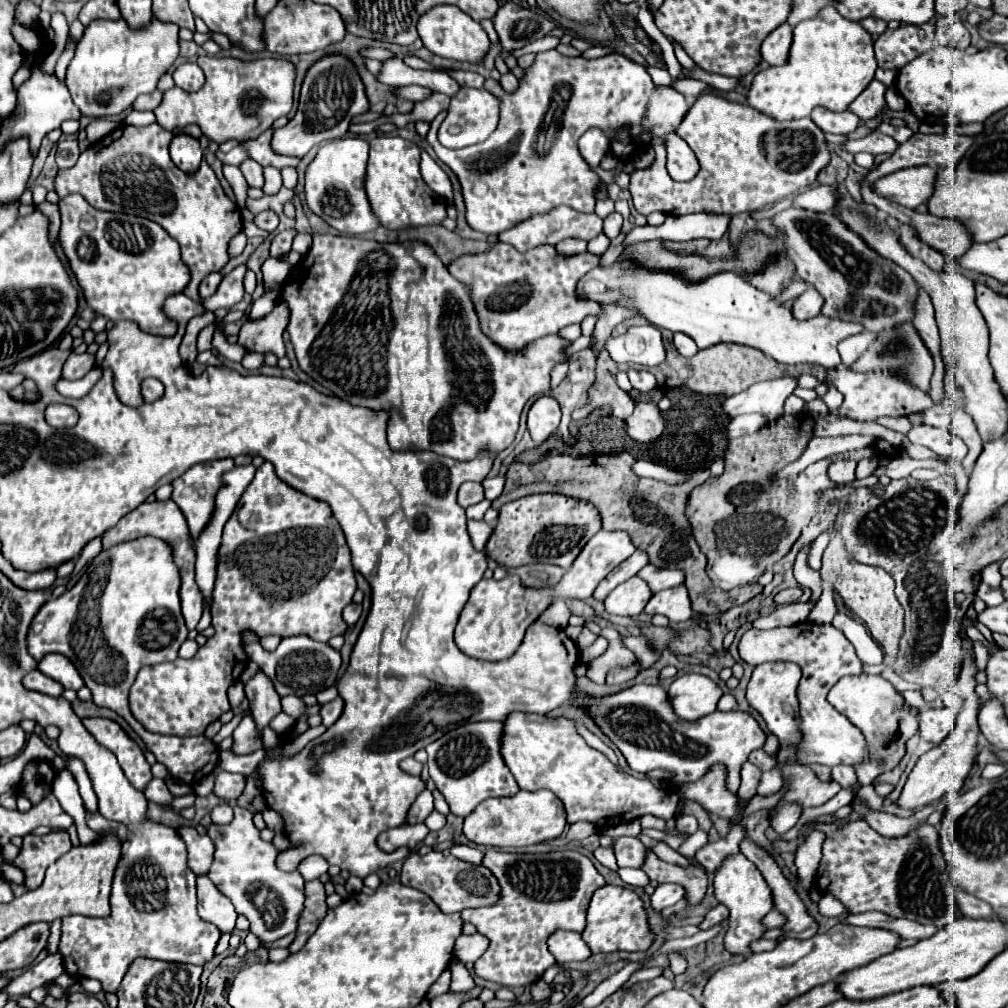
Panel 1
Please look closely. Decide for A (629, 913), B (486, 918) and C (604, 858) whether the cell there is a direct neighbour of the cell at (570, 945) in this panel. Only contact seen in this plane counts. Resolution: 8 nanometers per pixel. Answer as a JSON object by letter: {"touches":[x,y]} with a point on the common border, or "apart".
{"A":{"touches":[586,944]},"B":{"touches":[552,935]},"C":"apart"}

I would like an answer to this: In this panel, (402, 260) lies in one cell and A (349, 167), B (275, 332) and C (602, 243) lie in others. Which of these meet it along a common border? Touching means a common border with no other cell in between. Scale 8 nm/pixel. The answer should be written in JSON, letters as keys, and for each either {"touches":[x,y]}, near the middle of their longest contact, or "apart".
{"A":{"touches":[347,233]},"B":{"touches":[289,309]},"C":"apart"}

